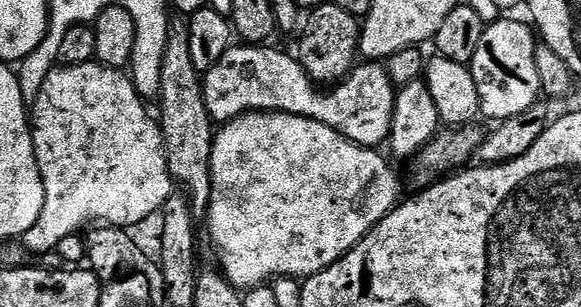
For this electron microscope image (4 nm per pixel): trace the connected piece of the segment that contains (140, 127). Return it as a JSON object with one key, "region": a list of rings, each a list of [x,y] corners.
{"region":[[[97,60],[79,66],[59,65],[48,72],[40,96],[32,103],[34,155],[44,184],[44,208],[40,208],[40,220],[24,236],[24,245],[31,255],[54,252],[64,236],[85,231],[91,224],[138,226],[145,218],[157,215],[175,193],[176,182],[169,172],[162,127],[150,119],[145,105],[129,73],[103,66]]]}

